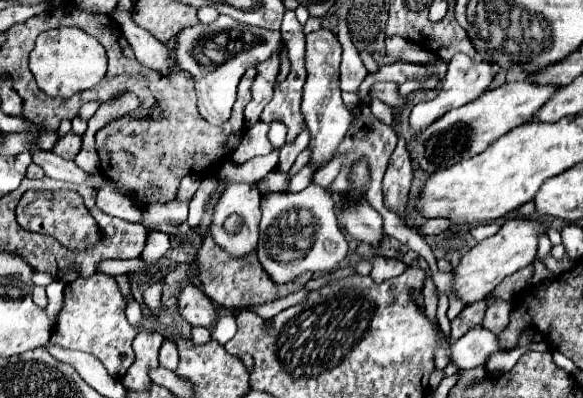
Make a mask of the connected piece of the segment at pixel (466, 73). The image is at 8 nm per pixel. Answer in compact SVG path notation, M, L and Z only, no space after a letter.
M457 54L449 66L447 66L447 74L445 74L445 84L443 84L443 90L439 90L439 94L429 100L429 102L421 102L417 106L413 106L411 110L411 128L415 132L421 132L425 130L431 122L435 122L441 114L445 114L447 110L451 108L459 108L467 102L473 102L475 98L479 98L485 90L489 90L489 84L493 82L495 78L495 70L493 70L493 64L491 62L485 62L485 60L473 60L469 58L467 54Z

